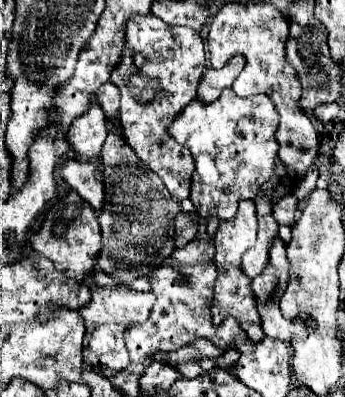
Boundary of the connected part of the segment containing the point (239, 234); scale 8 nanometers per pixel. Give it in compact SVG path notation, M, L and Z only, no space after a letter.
M243 200L239 202L239 210L237 216L229 222L219 222L217 232L215 232L215 266L217 266L217 282L213 286L215 294L213 294L213 302L211 302L211 316L215 326L219 326L227 316L233 316L239 320L241 328L245 330L247 338L257 344L265 338L263 330L261 330L261 320L259 314L255 312L255 300L251 300L251 280L243 274L241 270L241 256L247 248L251 248L251 244L257 238L257 218L255 218L255 204L253 200Z

